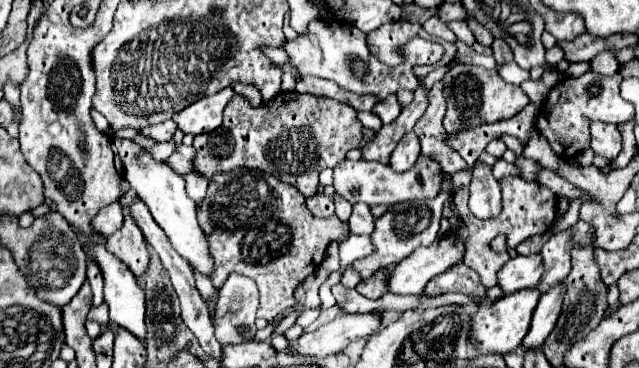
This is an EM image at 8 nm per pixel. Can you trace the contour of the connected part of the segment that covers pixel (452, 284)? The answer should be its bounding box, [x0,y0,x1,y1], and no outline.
[423,264,485,298]

